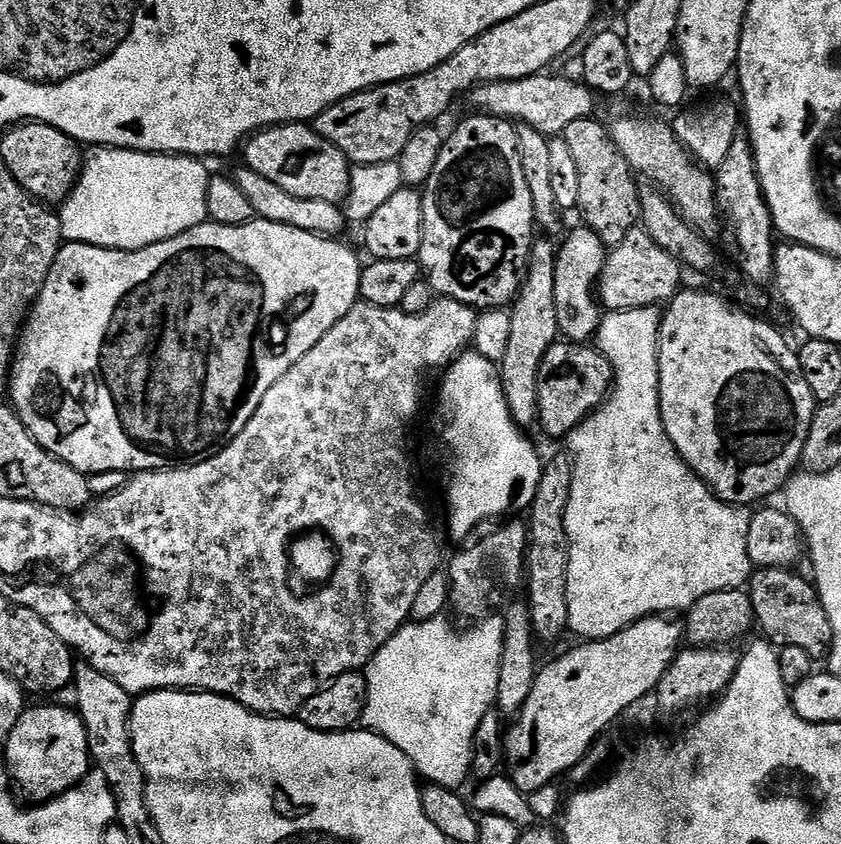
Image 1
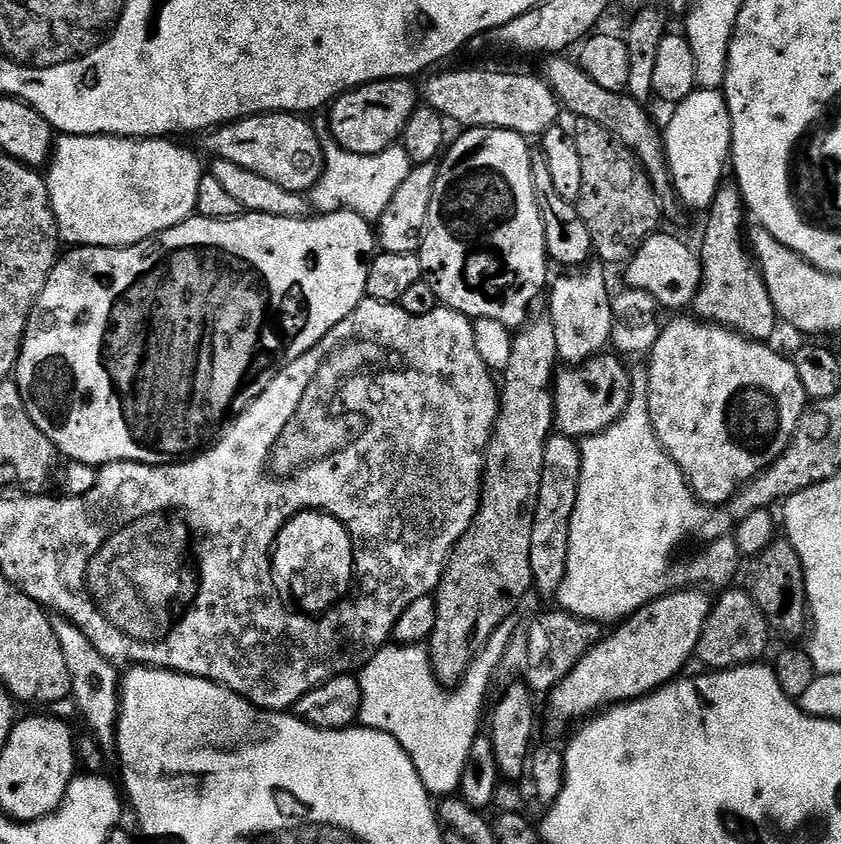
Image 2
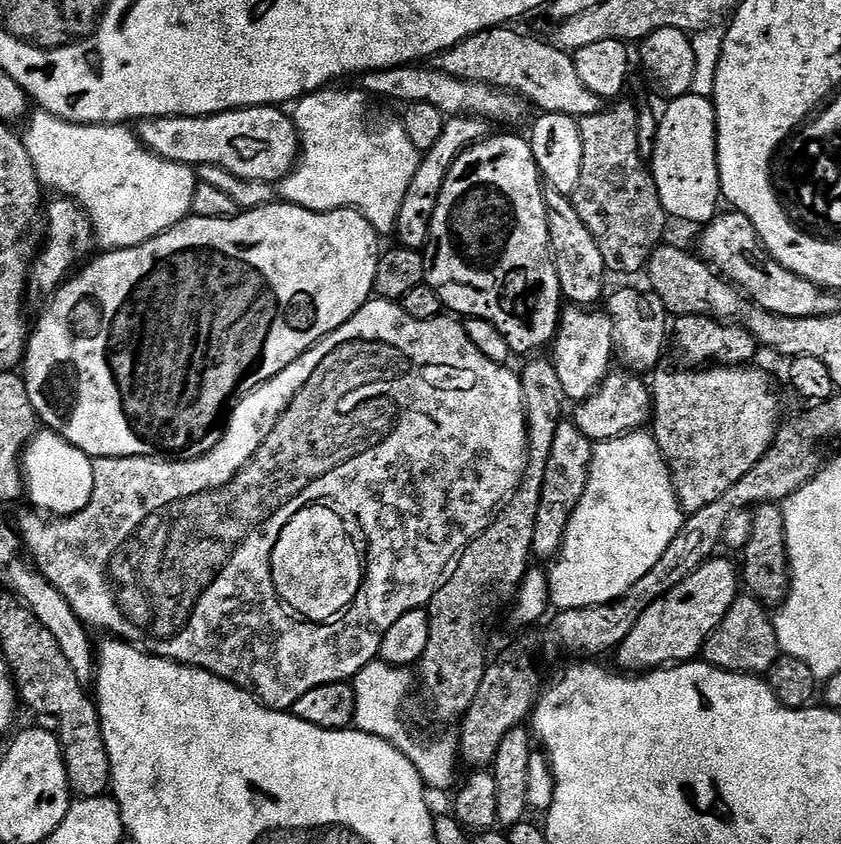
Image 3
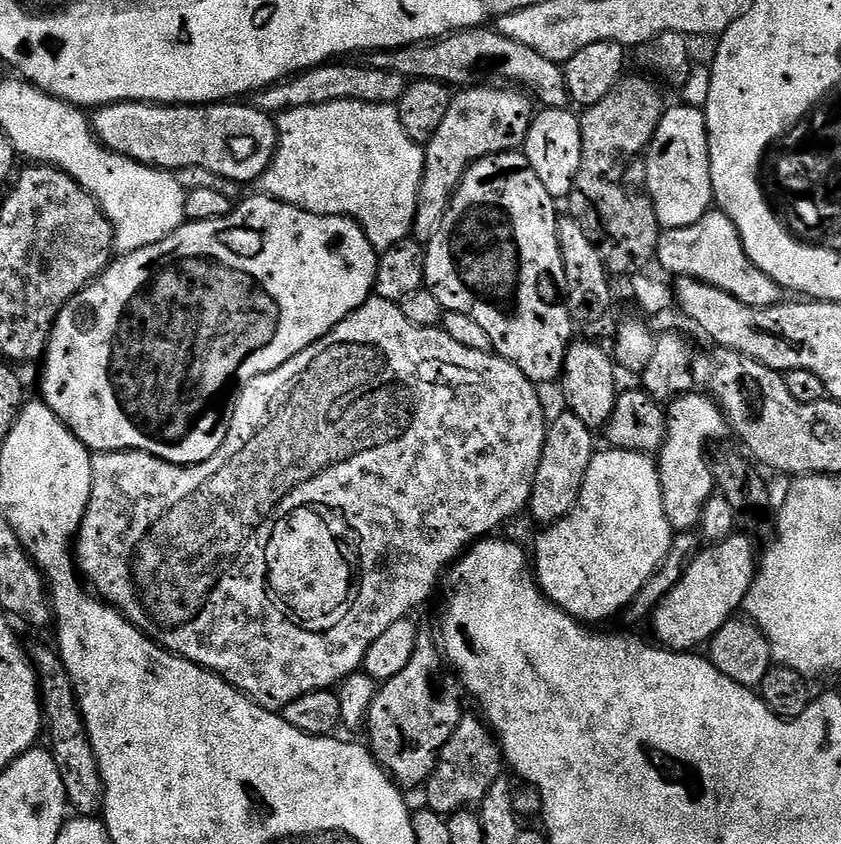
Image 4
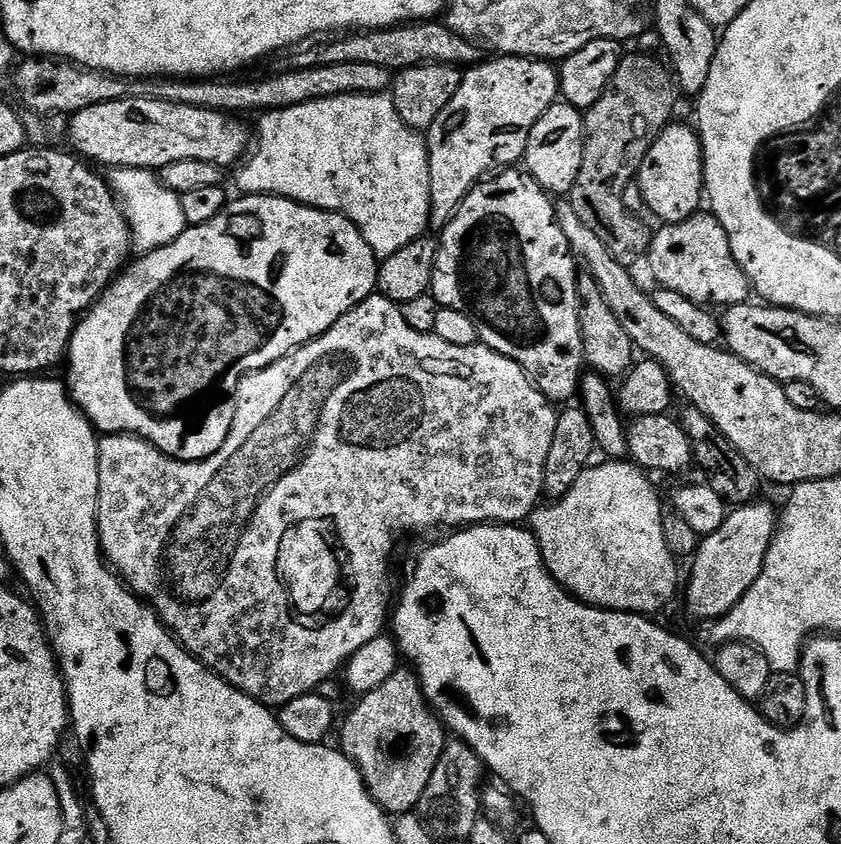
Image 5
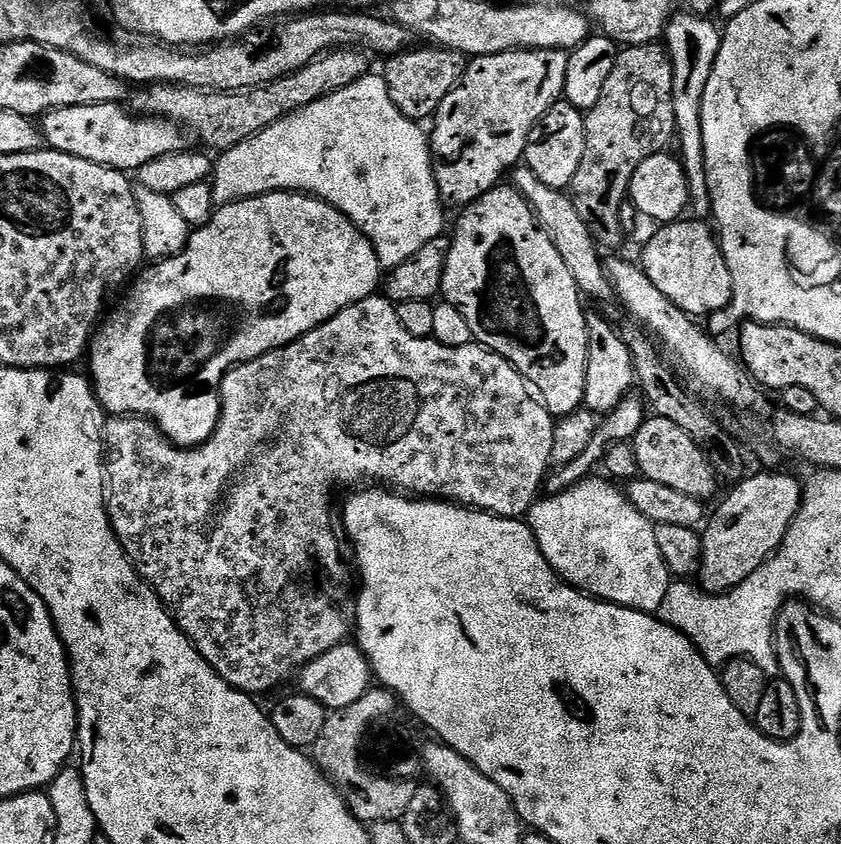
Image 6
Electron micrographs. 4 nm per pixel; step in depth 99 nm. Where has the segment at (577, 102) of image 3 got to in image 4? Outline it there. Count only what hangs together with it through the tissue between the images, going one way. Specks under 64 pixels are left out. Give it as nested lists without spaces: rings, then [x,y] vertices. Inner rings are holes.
[[[488,26],[464,28],[431,42],[373,52],[366,62],[374,70],[394,70],[409,81],[433,80],[456,90],[479,85],[487,81],[484,80],[487,76],[493,76],[496,79],[493,81],[527,90],[539,103],[541,100],[544,108],[568,108],[570,104],[561,65],[550,62],[550,58],[542,58],[542,54],[530,50],[530,46],[522,46],[522,42],[514,42],[514,38],[506,38]]]

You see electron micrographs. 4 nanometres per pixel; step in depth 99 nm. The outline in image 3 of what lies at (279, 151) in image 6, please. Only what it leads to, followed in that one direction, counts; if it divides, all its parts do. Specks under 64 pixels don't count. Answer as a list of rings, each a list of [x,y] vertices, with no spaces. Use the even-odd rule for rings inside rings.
[[[329,86],[319,92],[311,92],[309,96],[304,96],[301,100],[295,101],[294,107],[291,109],[290,115],[294,123],[296,123],[296,133],[300,135],[300,155],[296,157],[296,164],[293,165],[292,171],[279,181],[278,196],[283,203],[293,204],[294,206],[302,206],[311,212],[333,212],[334,210],[342,210],[343,208],[352,208],[358,214],[362,214],[366,218],[366,222],[370,222],[370,226],[378,234],[391,233],[396,223],[396,215],[400,209],[402,198],[406,194],[406,190],[410,186],[410,182],[414,178],[414,174],[420,165],[422,153],[414,146],[414,142],[410,142],[410,138],[406,138],[406,130],[403,123],[384,124],[379,128],[374,121],[368,117],[369,97],[363,91],[347,92],[344,88],[336,88],[340,86]]]

